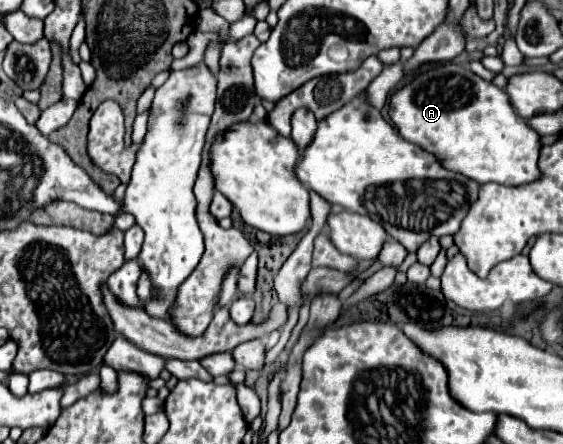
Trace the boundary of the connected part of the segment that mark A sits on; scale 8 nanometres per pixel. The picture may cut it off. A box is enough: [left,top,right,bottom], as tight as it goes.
[390,62,540,186]

